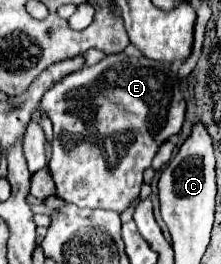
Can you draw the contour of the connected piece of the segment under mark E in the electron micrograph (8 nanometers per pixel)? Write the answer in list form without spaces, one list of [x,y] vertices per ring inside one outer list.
[[[114,53],[58,81],[42,97],[40,109],[48,111],[54,125],[54,139],[58,139],[58,197],[78,207],[122,213],[140,195],[142,175],[150,167],[158,147],[180,133],[186,101],[180,91],[178,75],[170,65],[146,57],[136,59],[126,53]]]

